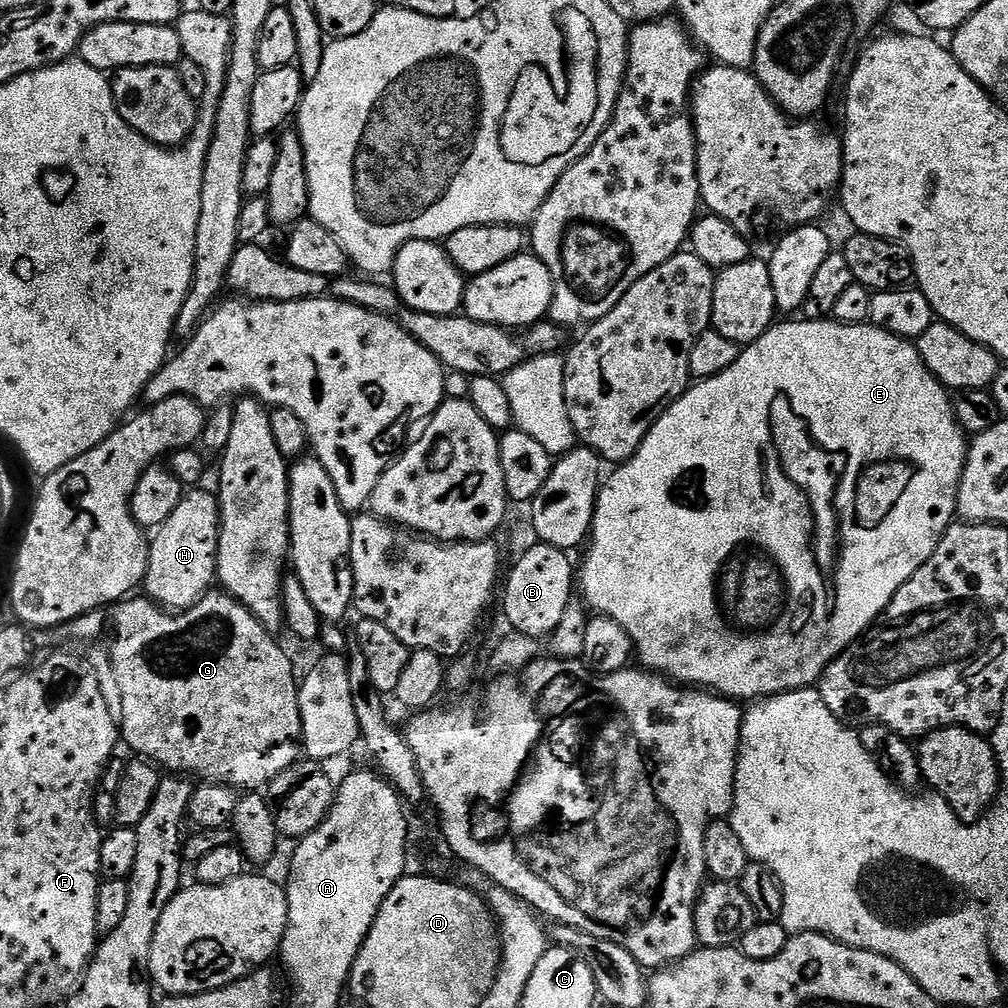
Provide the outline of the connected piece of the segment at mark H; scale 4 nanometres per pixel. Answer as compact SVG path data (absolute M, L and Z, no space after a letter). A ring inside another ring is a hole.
M188 490L180 497L178 506L174 506L174 514L170 514L170 518L166 518L166 522L162 522L162 526L155 529L154 535L151 537L148 546L148 569L144 575L144 583L142 585L147 599L151 600L154 604L159 604L165 610L183 610L194 606L197 602L204 597L208 591L213 587L216 580L216 555L218 554L218 538L220 537L220 502L215 495L212 496L208 492L196 492L200 490Z

